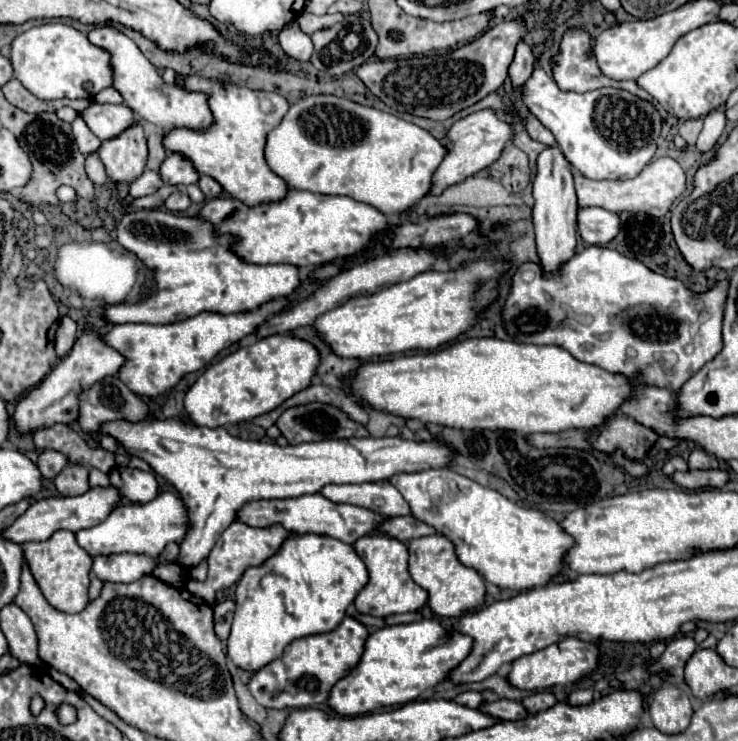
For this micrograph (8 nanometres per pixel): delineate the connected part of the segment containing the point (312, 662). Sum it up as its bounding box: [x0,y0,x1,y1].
[248,617,368,709]

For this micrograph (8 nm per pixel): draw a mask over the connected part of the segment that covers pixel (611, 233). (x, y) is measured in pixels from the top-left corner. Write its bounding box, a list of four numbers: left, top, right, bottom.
[578,207,620,245]

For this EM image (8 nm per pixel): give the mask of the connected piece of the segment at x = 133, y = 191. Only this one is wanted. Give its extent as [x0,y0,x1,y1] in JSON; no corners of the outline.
[130,169,164,197]

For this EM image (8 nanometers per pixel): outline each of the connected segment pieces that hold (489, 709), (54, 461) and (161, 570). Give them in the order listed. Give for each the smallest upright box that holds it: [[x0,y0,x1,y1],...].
[[480,699,528,721],[38,451,68,479],[154,561,186,589]]

